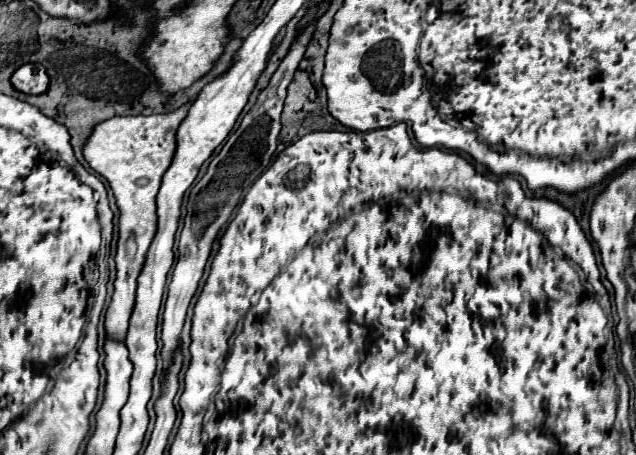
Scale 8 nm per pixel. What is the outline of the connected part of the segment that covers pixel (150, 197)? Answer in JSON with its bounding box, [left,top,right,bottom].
[84,104,190,342]

